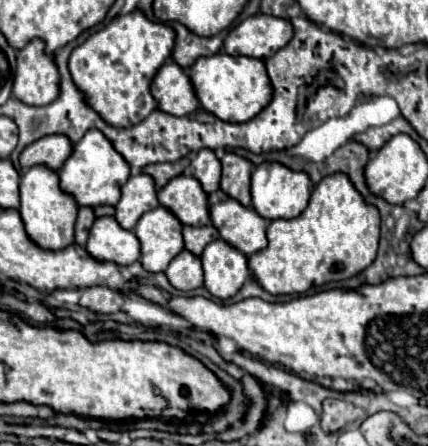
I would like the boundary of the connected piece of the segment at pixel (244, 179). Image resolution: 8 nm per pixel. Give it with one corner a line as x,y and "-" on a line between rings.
226,153
222,157
222,181
220,189
236,199
240,205
250,207
250,175
252,175
252,163
234,155

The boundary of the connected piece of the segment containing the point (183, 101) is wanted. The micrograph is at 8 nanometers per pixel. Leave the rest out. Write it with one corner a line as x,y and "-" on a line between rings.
166,61
158,69
150,85
150,93
156,99
158,109
164,113
182,117
198,109
198,99
194,95
190,77
174,61

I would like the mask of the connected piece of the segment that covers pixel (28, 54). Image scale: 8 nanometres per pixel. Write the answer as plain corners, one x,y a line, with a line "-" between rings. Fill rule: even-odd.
40,39
30,41
16,57
16,75
12,95
26,105
48,105
58,97
58,69
44,53

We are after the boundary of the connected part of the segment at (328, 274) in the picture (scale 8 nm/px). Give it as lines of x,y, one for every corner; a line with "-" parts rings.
334,173
324,177
312,189
310,203
302,211
302,215
288,221
284,219
272,221
268,225
266,237
268,237
268,247
248,257
248,267
252,271
252,277
264,291
272,295
300,295
324,283
350,279
360,271
364,271
374,261
380,239
380,213
374,205
366,205
362,201
360,193
352,187
350,179
344,173

